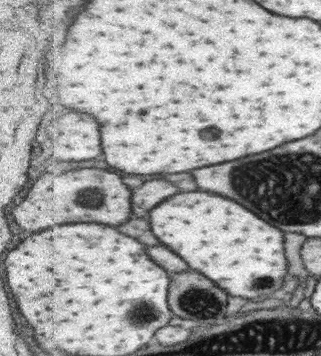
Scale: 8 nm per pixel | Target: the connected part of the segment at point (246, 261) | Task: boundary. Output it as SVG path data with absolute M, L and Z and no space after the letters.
M207 191L179 193L151 211L151 229L161 243L229 295L263 300L277 289L281 293L287 280L283 231L227 197Z

